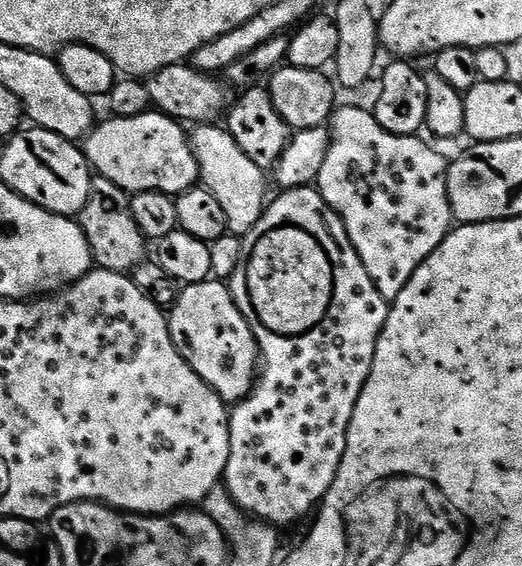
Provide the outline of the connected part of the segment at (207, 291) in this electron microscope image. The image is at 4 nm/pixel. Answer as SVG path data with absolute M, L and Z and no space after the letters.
M223 280L183 286L167 318L174 347L224 402L238 402L252 392L260 368L260 348L250 323L234 303L231 288Z

